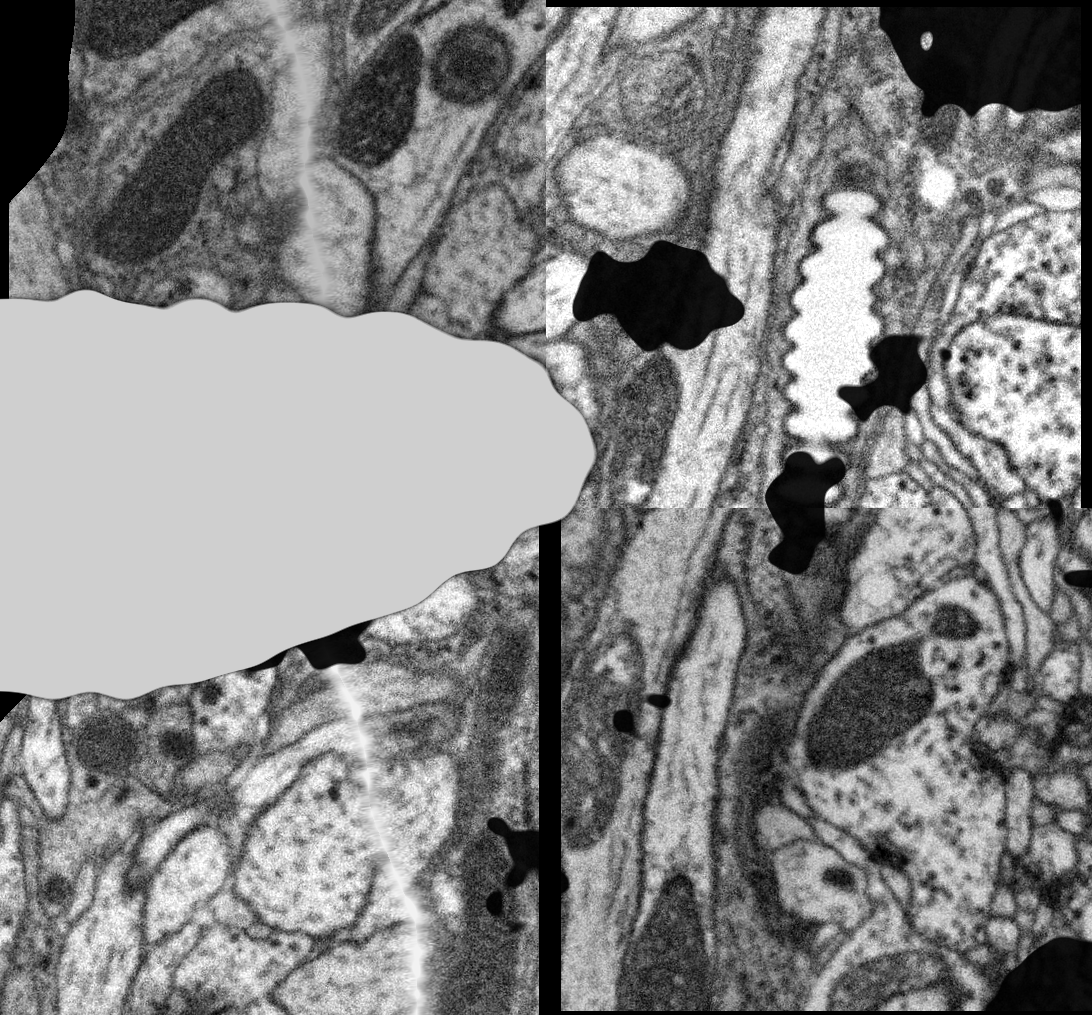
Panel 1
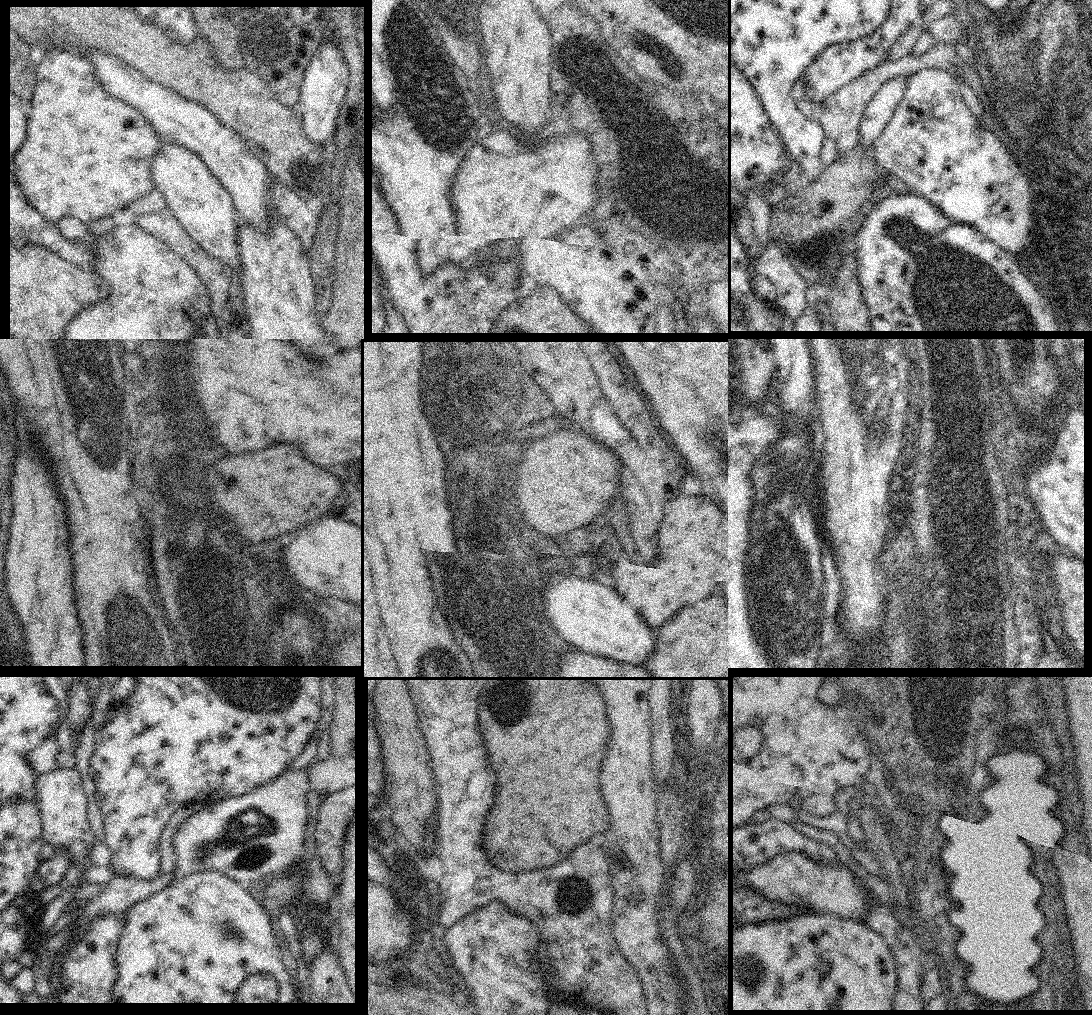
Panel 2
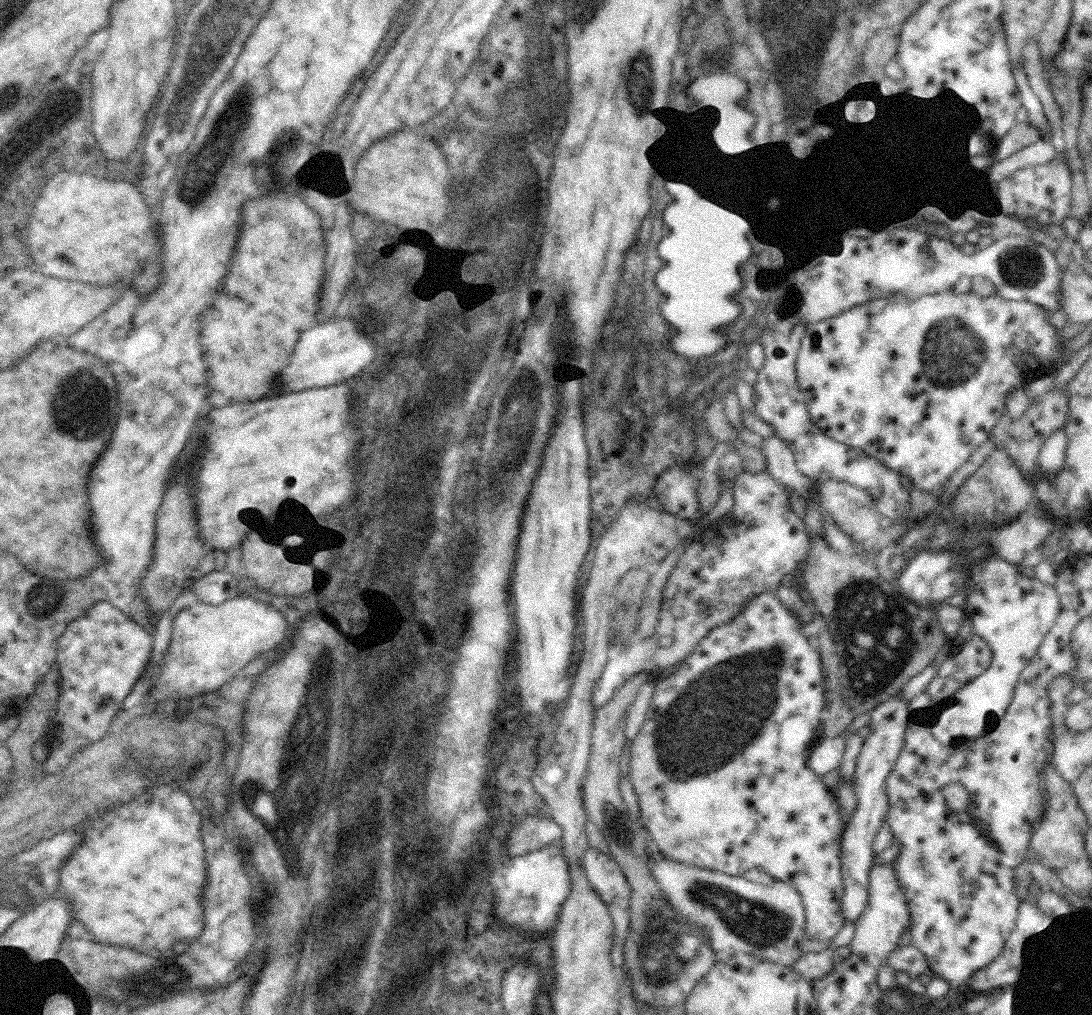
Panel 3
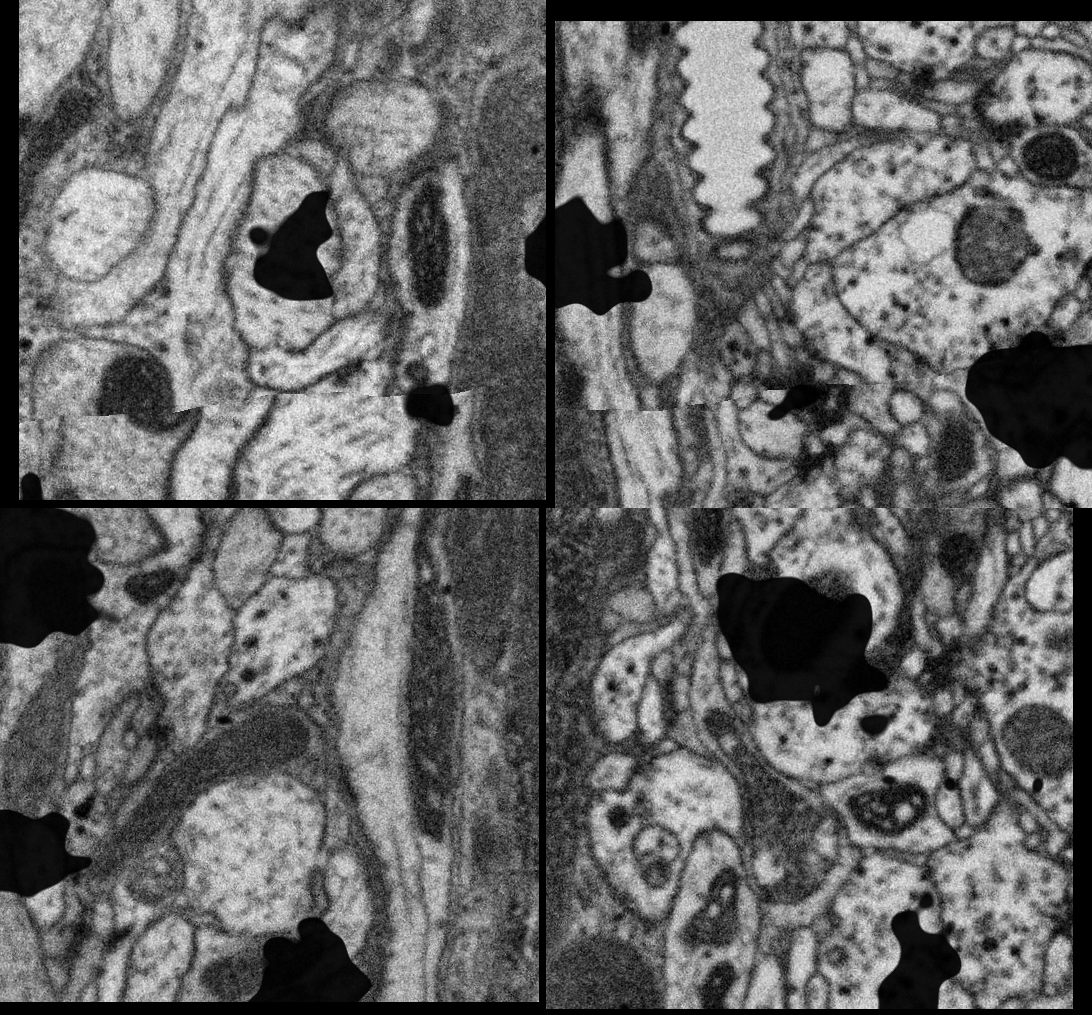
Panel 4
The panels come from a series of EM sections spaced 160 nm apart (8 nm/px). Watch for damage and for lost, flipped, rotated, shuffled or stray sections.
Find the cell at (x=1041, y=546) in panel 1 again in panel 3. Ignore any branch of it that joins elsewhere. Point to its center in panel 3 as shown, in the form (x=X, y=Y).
(x=920, y=383)

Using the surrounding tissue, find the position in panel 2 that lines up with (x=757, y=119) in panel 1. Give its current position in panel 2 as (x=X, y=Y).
(x=386, y=414)

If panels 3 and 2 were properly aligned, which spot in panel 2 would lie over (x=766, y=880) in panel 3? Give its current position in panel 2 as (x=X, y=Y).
(x=188, y=809)

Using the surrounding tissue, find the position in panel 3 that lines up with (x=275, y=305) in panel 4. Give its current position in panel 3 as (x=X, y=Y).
(x=222, y=330)

